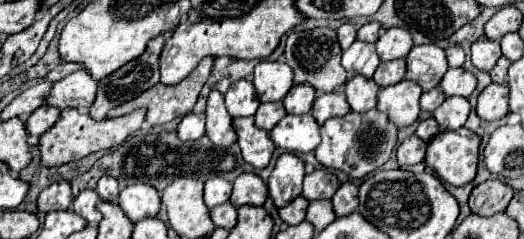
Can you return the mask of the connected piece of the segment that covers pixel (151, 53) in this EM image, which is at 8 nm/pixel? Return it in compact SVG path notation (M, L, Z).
M165 35L149 41L147 51L99 81L97 99L89 111L93 119L105 119L109 109L119 107L133 97L141 95L149 87L159 83L159 55L165 47Z

